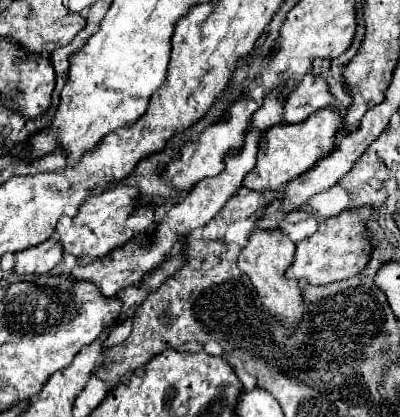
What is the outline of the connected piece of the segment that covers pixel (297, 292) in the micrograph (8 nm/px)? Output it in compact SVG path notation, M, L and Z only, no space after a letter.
M255 229L249 237L249 243L243 247L239 255L239 269L245 271L245 275L251 279L251 283L257 289L257 295L261 297L261 303L269 313L273 313L287 329L295 329L305 313L305 297L303 289L297 281L285 277L285 269L293 263L295 257L295 243L289 241L279 229L275 231L261 231Z

